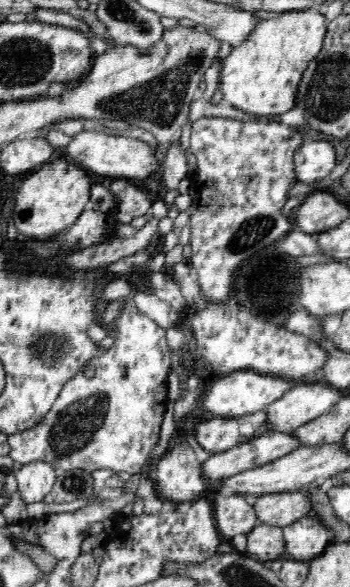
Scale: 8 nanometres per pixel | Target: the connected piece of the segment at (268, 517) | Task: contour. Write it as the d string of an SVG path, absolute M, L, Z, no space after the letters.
M281 492L265 494L252 500L257 523L285 527L301 517L312 514L309 492Z

